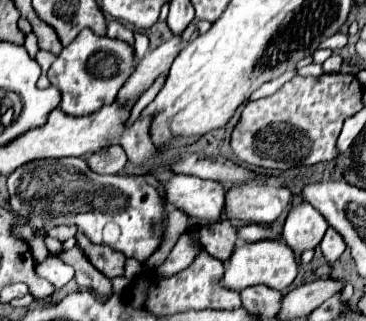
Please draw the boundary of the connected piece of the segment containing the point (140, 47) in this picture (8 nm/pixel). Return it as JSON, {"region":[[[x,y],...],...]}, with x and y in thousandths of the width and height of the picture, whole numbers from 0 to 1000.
{"region":[[[369,97],[369,103],[363,103],[363,115],[369,115],[369,171],[374,171],[380,187],[385,187],[391,171],[402,165],[407,121],[402,121],[402,109],[396,109],[396,103],[385,103],[385,97]]]}

